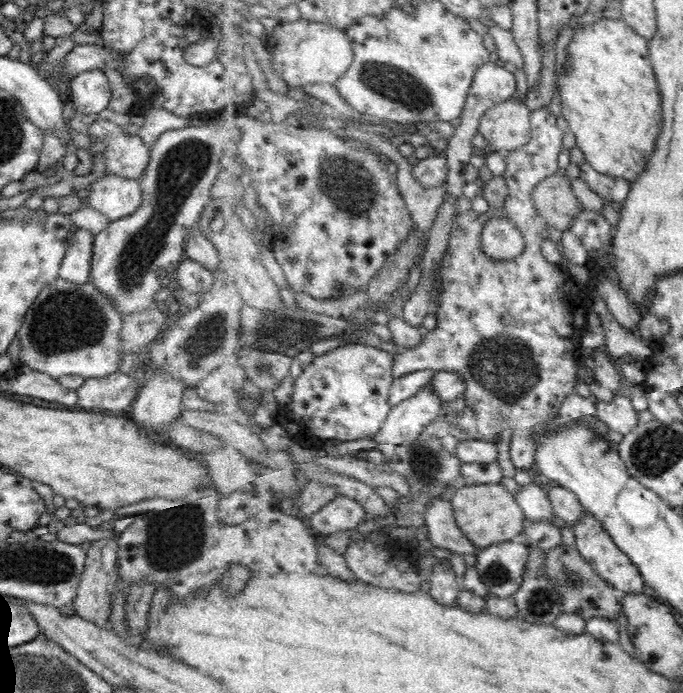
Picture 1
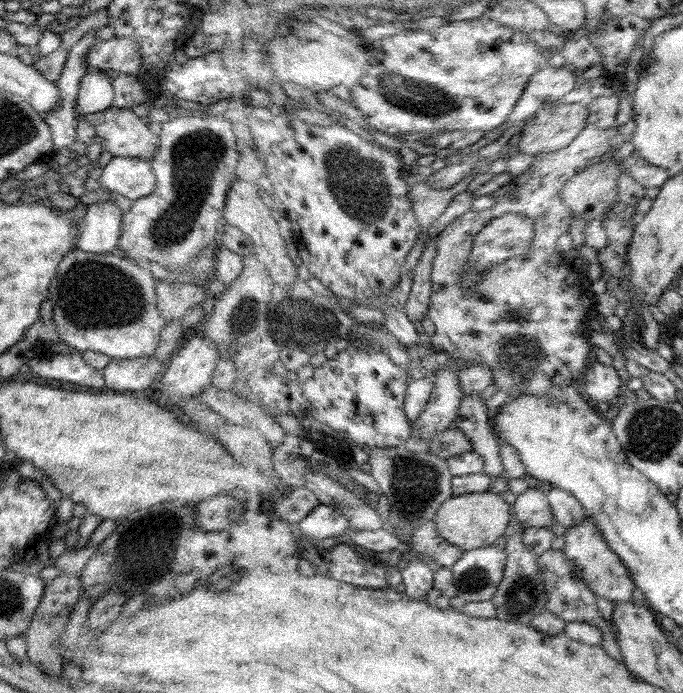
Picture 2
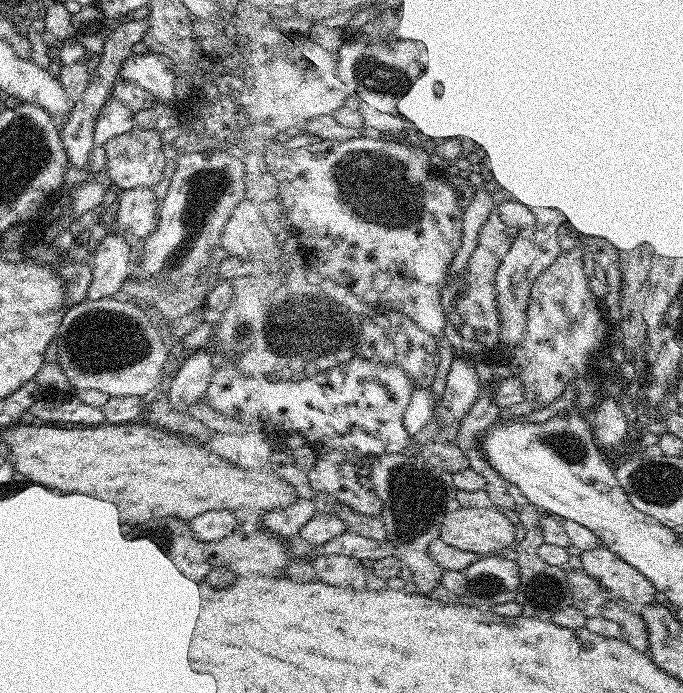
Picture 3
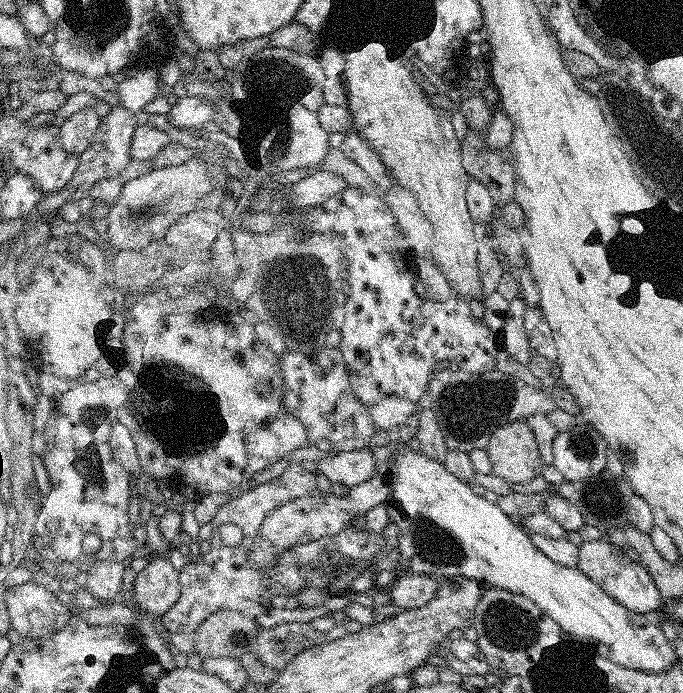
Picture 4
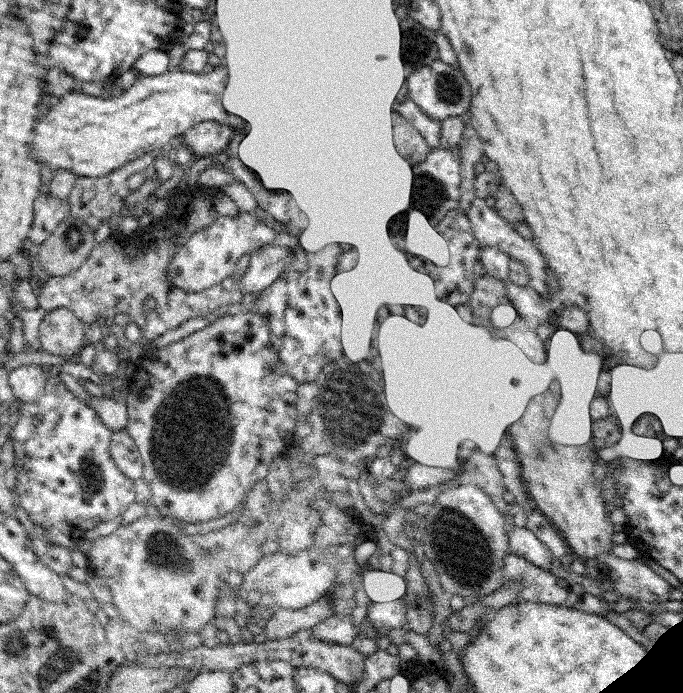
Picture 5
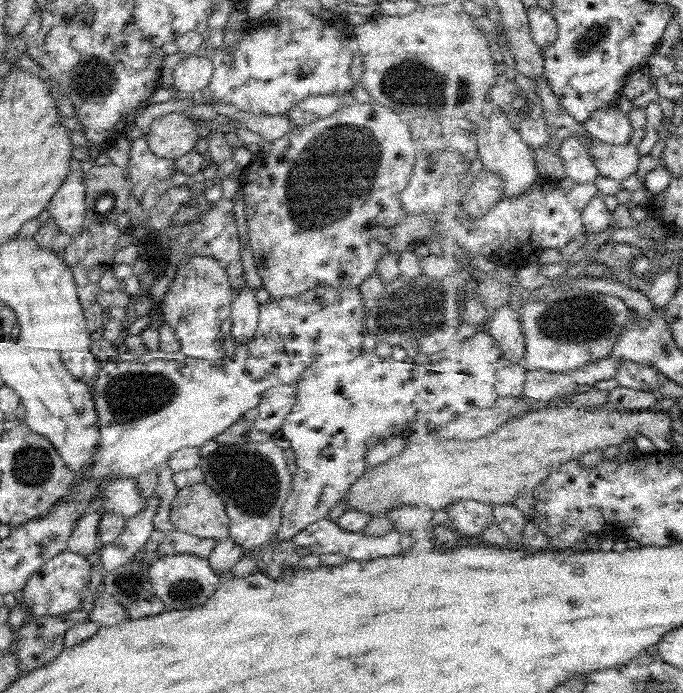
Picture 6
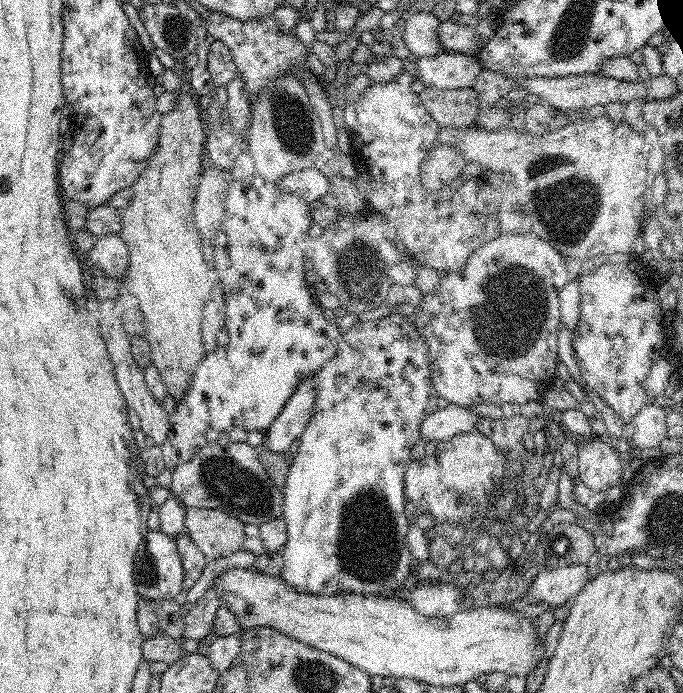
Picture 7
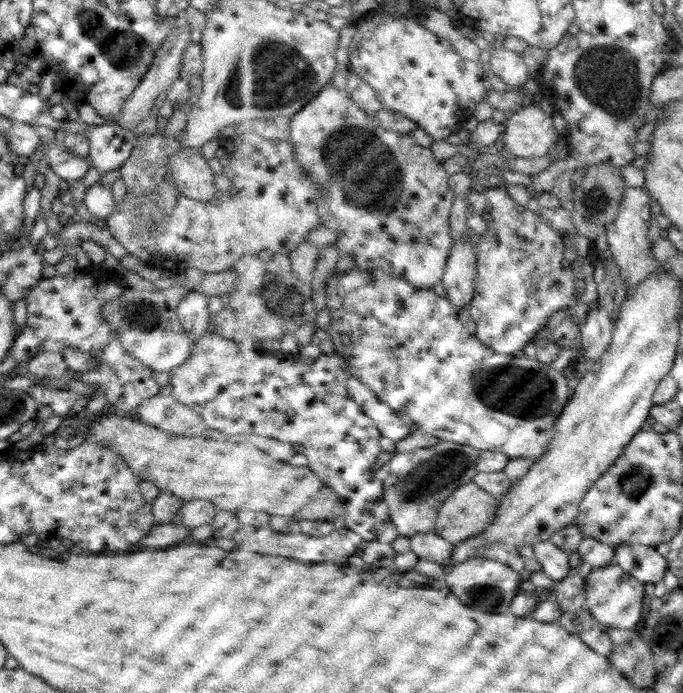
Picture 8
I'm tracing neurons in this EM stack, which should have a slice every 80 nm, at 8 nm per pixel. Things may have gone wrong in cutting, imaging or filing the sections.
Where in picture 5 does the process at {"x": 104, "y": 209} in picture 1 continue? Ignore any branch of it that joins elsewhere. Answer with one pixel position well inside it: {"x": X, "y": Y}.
{"x": 336, "y": 630}

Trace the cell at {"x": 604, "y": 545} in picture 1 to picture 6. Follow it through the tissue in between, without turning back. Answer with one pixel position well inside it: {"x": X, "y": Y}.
{"x": 57, "y": 586}

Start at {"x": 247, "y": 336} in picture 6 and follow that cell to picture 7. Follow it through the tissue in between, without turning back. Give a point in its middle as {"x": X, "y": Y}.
{"x": 454, "y": 420}

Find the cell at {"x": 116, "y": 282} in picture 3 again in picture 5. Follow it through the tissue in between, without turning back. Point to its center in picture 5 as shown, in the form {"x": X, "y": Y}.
{"x": 388, "y": 612}

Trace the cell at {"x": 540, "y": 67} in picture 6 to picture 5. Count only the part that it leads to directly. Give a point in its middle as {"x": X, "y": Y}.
{"x": 127, "y": 683}

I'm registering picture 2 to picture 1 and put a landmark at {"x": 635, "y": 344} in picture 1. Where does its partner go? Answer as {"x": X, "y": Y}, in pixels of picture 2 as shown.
{"x": 652, "y": 319}

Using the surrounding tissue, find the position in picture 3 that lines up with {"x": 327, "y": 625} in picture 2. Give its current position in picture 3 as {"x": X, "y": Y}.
{"x": 325, "y": 634}

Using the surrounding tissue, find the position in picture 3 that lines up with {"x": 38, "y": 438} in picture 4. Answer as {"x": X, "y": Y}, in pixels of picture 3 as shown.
{"x": 373, "y": 6}

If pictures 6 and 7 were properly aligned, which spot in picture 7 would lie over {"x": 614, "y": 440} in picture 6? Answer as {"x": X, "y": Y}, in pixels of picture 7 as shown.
{"x": 161, "y": 91}

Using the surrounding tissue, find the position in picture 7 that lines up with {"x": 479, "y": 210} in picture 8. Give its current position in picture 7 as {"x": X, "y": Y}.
{"x": 523, "y": 431}

